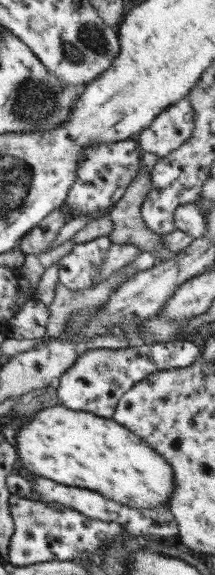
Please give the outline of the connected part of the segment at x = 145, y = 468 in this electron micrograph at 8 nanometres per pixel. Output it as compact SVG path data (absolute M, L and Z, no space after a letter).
M58 404L36 412L36 416L18 430L16 448L28 472L58 484L86 488L130 508L169 504L173 491L172 468L144 440L111 418L72 411Z

